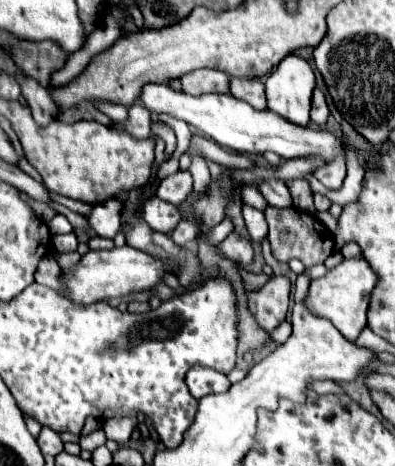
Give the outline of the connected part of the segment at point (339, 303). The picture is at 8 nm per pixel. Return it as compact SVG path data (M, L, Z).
M351 257L343 259L337 267L327 271L325 277L311 281L309 293L307 293L307 305L315 309L321 317L327 317L349 341L355 341L363 327L367 325L367 309L371 301L371 293L377 287L379 277L375 277L375 271L363 257Z

